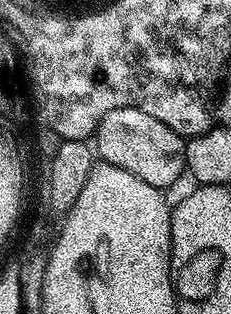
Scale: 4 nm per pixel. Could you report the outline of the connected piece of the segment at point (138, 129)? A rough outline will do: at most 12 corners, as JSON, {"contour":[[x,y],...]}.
{"contour":[[143,110],[99,122],[95,152],[151,186],[186,175],[186,137]]}

